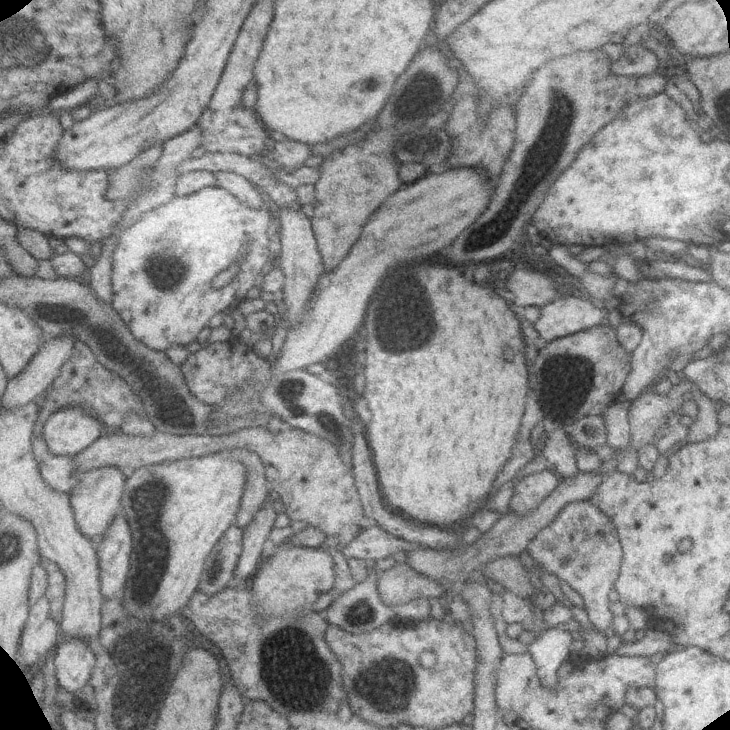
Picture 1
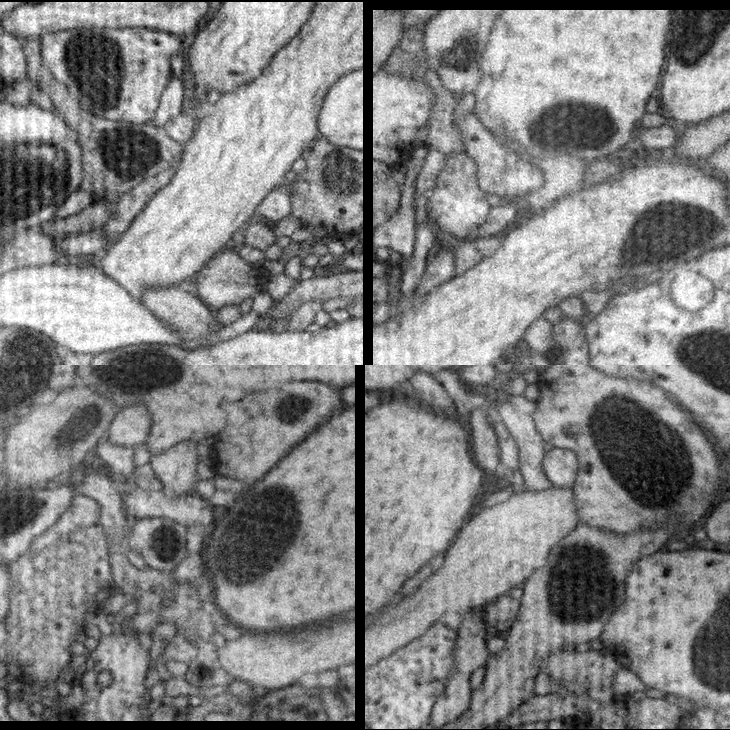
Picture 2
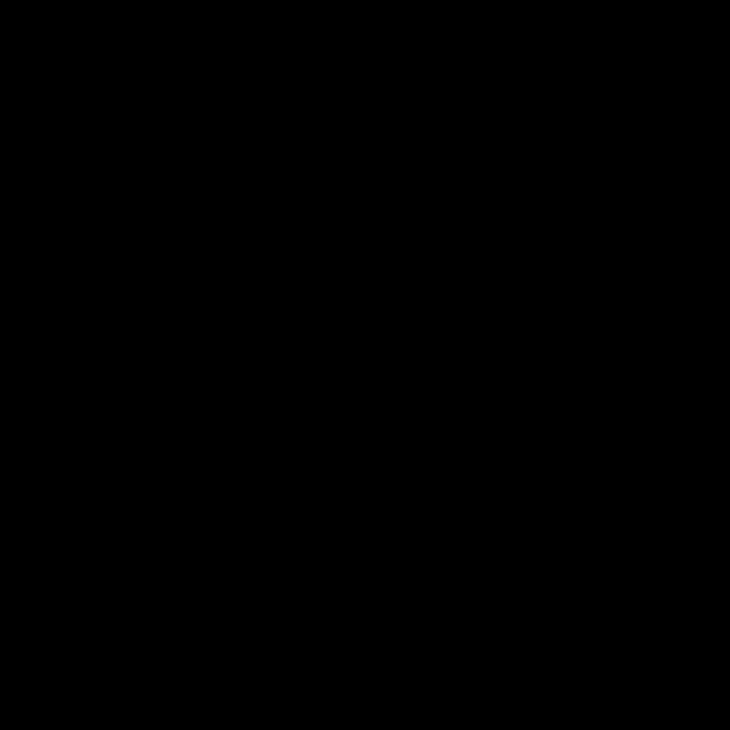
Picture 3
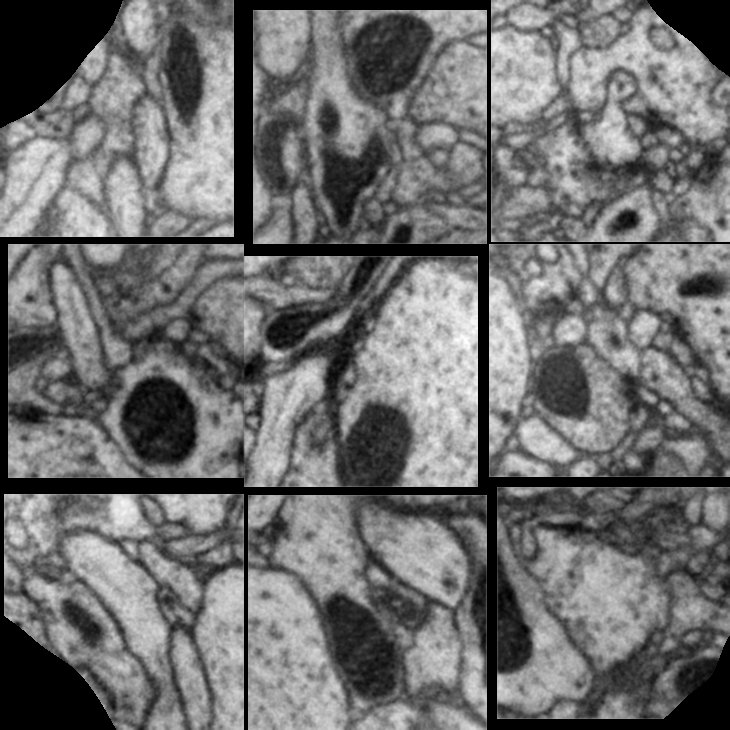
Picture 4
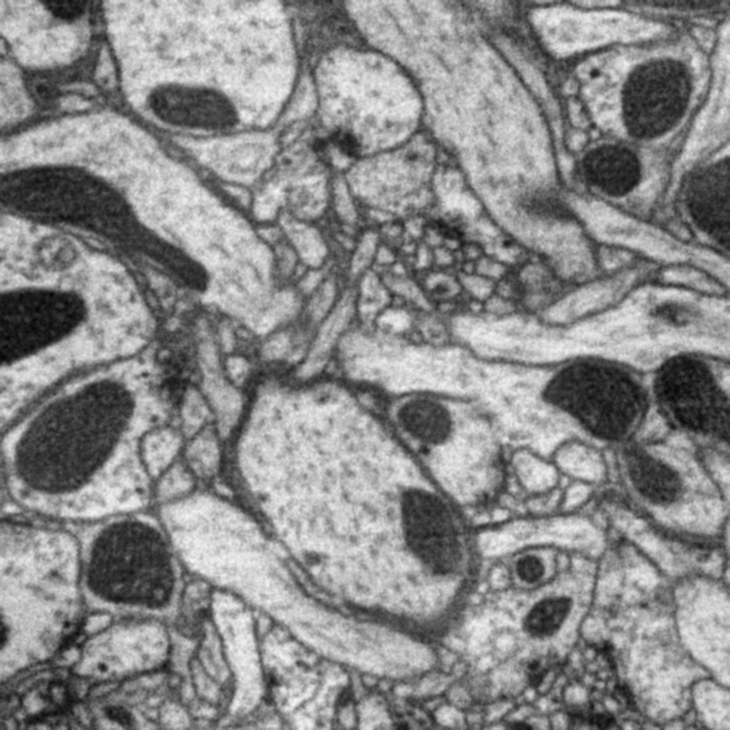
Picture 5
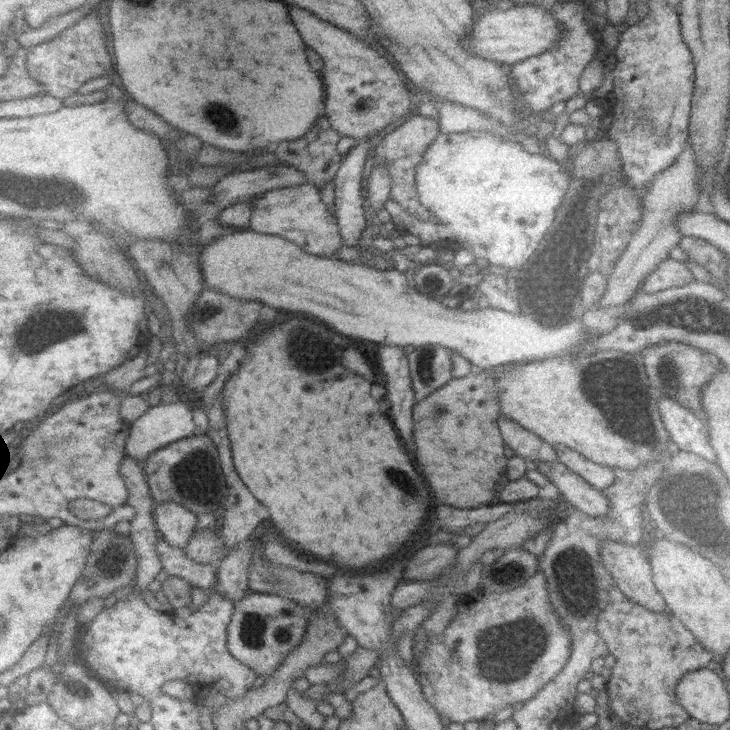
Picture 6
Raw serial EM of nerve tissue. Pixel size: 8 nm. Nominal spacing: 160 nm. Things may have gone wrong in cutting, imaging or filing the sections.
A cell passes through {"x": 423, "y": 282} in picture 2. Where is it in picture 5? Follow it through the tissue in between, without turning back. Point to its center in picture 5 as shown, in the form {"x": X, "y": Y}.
{"x": 306, "y": 239}

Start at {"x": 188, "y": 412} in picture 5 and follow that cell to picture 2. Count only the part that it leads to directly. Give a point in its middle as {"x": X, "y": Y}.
{"x": 516, "y": 413}

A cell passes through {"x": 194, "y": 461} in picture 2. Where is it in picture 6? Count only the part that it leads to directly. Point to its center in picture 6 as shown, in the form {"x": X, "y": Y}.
{"x": 531, "y": 449}

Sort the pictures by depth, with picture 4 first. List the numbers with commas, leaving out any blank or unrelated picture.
4, 1, 6, 5, 2

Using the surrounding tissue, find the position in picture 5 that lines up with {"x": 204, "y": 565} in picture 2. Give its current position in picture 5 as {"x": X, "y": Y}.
{"x": 496, "y": 586}

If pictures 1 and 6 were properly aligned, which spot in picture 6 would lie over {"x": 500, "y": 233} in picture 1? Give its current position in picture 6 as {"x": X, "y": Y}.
{"x": 182, "y": 317}

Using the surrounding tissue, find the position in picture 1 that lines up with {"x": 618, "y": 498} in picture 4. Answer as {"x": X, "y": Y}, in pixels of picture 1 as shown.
{"x": 633, "y": 278}

